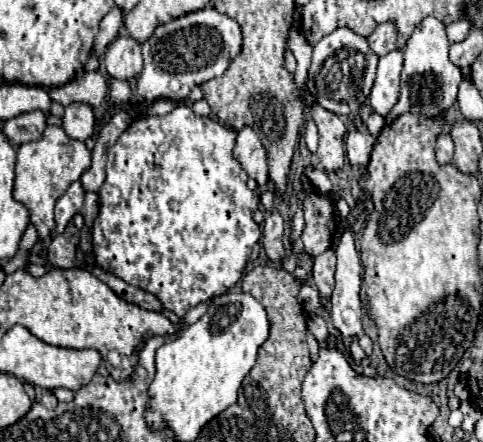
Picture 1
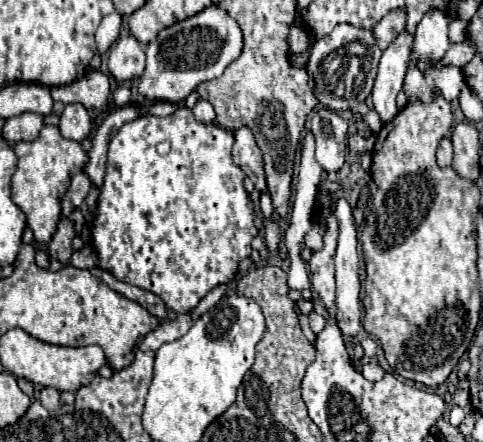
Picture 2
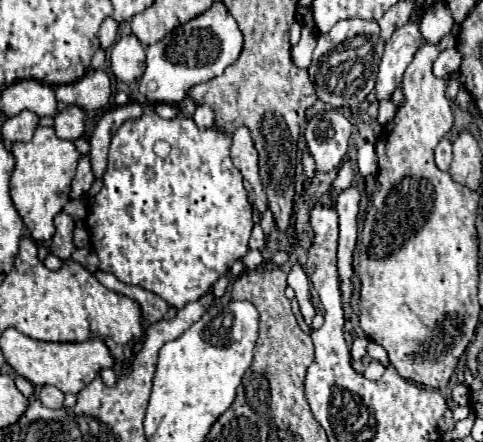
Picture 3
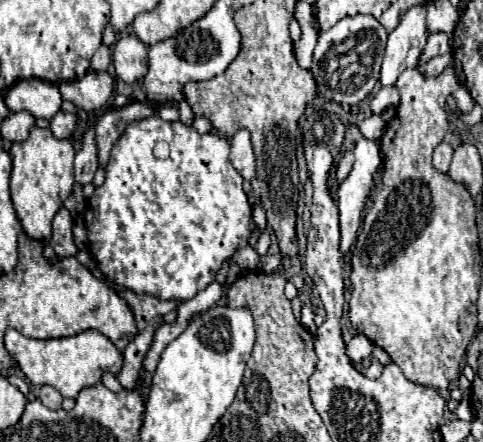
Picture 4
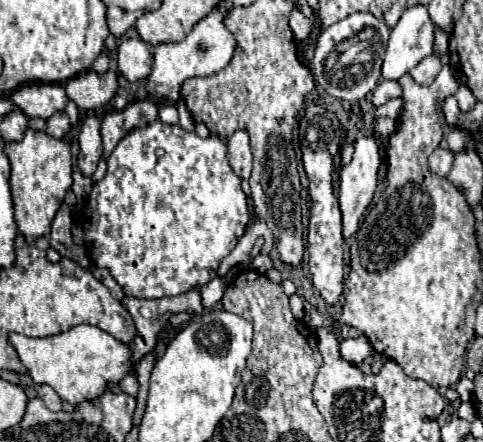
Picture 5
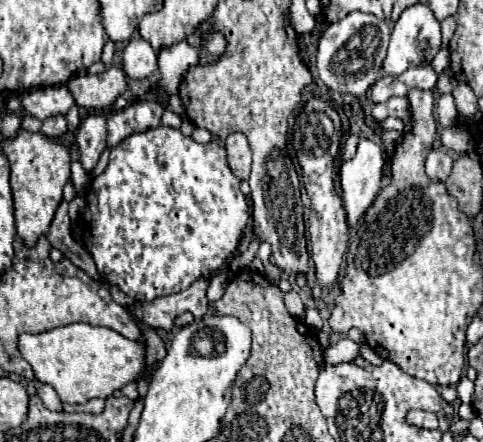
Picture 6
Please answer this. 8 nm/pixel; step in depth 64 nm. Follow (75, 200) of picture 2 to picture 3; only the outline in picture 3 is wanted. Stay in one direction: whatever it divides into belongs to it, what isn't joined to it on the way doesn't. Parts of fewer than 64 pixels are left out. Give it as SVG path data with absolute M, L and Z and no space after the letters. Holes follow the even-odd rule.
M82 156L80 162L78 162L76 176L72 180L70 200L82 200L82 196L90 190L92 182L94 182L94 174L92 174L92 168L90 168L90 160L88 160L88 156Z

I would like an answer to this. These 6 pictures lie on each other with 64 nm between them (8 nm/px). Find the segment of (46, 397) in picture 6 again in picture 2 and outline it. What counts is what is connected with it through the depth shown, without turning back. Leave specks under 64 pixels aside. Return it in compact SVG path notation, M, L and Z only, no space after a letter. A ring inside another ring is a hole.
M42 388L40 402L44 408L56 410L56 408L60 408L60 392L56 388Z

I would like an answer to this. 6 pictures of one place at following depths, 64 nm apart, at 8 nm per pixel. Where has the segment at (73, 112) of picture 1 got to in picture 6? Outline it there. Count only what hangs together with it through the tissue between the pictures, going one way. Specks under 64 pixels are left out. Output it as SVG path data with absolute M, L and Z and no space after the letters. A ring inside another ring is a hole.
M56 114L56 116L50 116L50 118L44 120L40 132L46 134L46 136L50 136L50 138L58 138L58 136L62 136L66 130L68 130L68 128L66 128L66 116Z

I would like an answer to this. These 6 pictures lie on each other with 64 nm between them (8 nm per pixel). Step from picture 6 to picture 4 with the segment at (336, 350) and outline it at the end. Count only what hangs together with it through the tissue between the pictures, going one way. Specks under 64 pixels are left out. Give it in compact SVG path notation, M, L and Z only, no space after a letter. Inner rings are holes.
M358 334L346 344L346 354L352 362L362 362L372 354L372 342L364 334Z

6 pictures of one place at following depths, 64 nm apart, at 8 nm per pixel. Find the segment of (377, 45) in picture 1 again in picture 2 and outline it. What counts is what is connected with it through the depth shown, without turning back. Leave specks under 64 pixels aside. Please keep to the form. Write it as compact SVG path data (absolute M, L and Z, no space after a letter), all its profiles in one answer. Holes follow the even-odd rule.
M394 10L390 14L386 14L376 26L374 26L374 36L376 36L376 44L380 50L388 48L388 44L392 44L392 40L404 30L406 24L406 16L402 10Z

